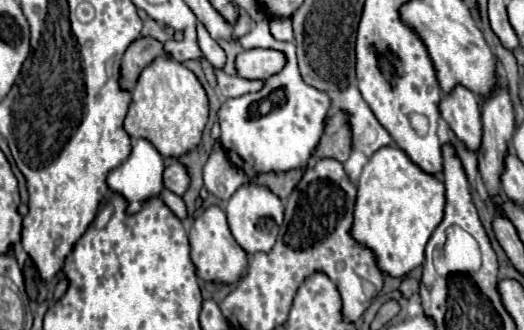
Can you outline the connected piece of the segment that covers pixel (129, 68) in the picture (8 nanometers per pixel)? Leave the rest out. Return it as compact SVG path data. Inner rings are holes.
M138 38L126 50L120 64L120 88L130 92L140 76L140 72L158 56L162 56L162 44L154 38Z

